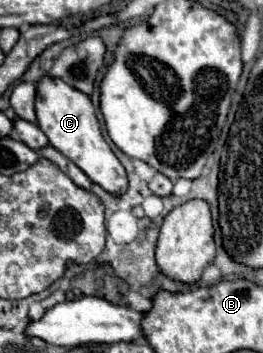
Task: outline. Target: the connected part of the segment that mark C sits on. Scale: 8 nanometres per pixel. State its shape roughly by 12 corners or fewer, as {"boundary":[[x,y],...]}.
{"boundary":[[40,77],[38,127],[108,193],[126,171],[90,97]]}

